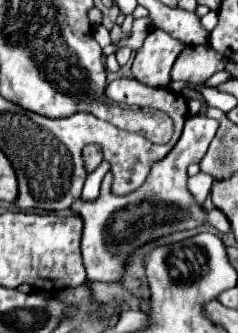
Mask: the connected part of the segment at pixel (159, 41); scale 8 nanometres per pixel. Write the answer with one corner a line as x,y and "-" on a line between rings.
154,29
134,57
132,65
134,77
150,87
168,87
170,69
184,47
186,45
182,41
172,39
160,29

